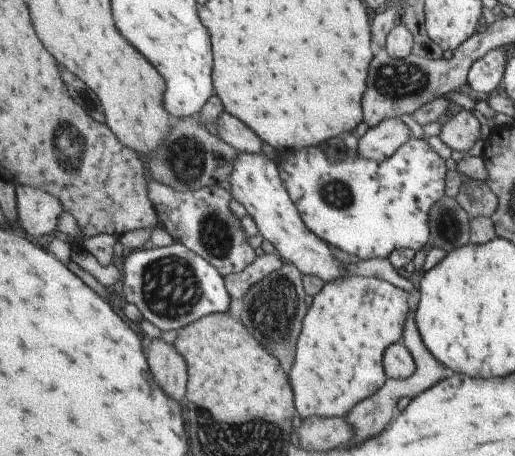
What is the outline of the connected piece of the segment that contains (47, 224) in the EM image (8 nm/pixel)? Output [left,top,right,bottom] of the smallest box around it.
[16,184,64,238]

